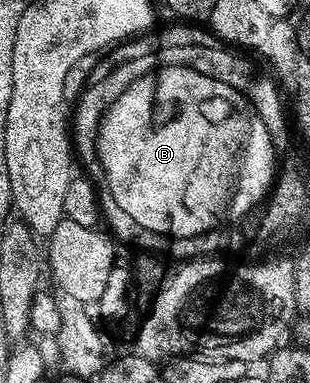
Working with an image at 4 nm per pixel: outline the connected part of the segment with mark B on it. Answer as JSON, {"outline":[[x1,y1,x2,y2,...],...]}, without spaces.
{"outline":[[176,66,162,67,157,75,158,80,154,80,153,74,139,77,132,85,128,85,128,89,124,89,124,93,120,93,120,97,113,99,107,106,106,112,102,114,97,148,101,174,103,176,106,174,105,190,110,191,112,197,116,197,116,205,120,205,120,209,124,209,124,213,128,213,128,217,132,217,132,221,136,221,136,225,140,225,152,233,169,235,171,239,196,237,209,231,217,231,223,226,222,218,244,218,258,202,261,204,267,198,268,192,276,182,276,161,274,165,276,150,270,140,268,129,264,127,264,122,261,121,256,109,250,105,245,96,222,81,213,80,204,73,196,73,196,69]]}

